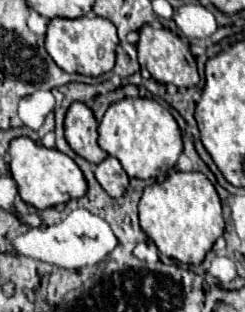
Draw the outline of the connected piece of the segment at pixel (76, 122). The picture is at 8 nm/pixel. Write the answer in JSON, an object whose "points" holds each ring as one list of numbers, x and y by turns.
{"points":[[84,103,70,105,64,119,64,129,66,129,68,145,82,159,96,165,108,157,108,153,100,149,100,145,96,143,96,119]]}

